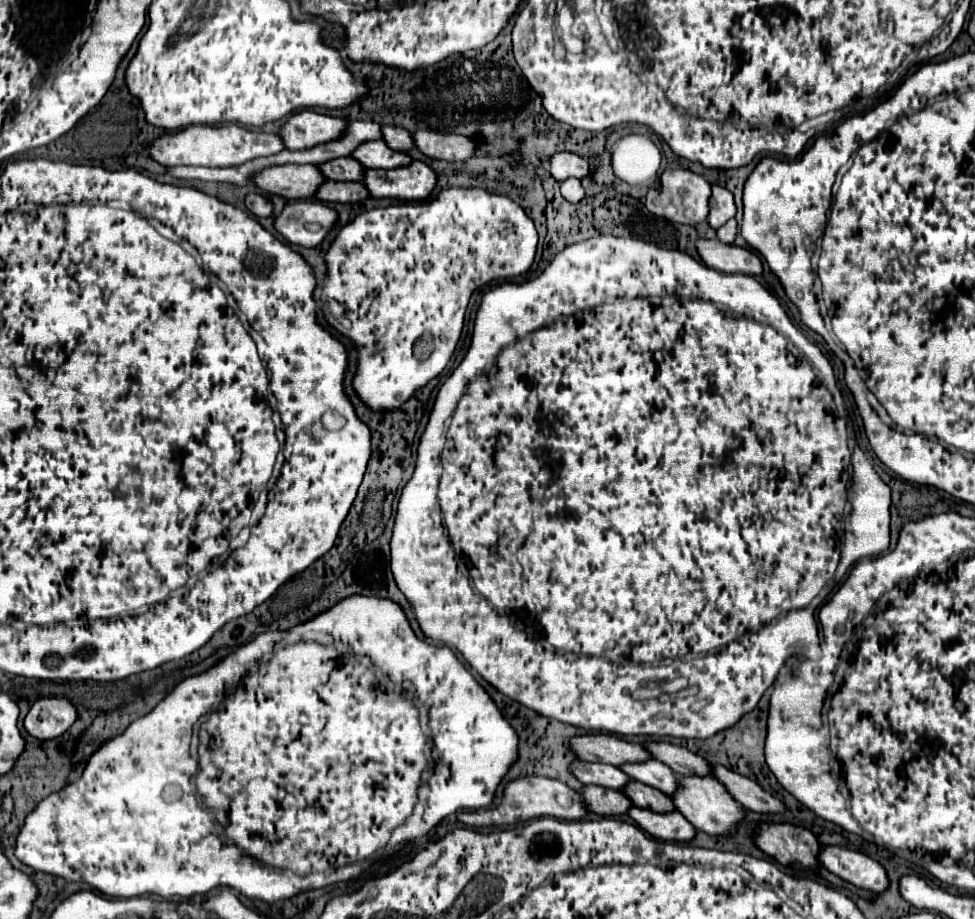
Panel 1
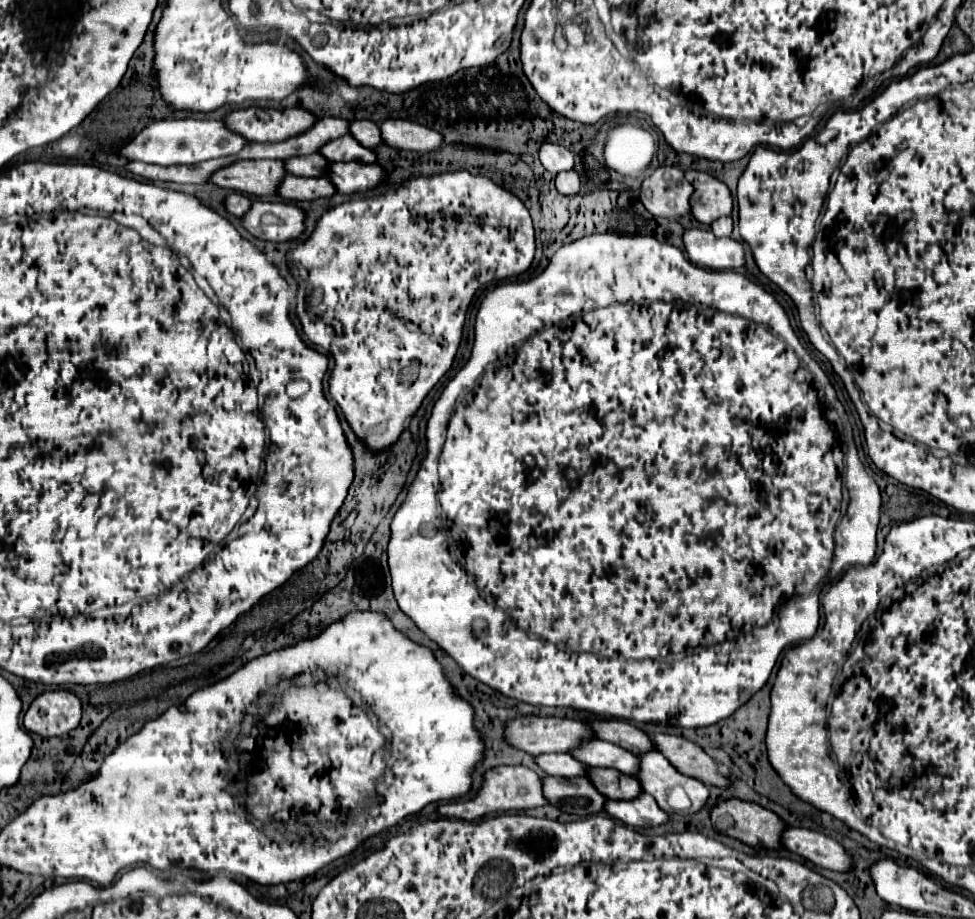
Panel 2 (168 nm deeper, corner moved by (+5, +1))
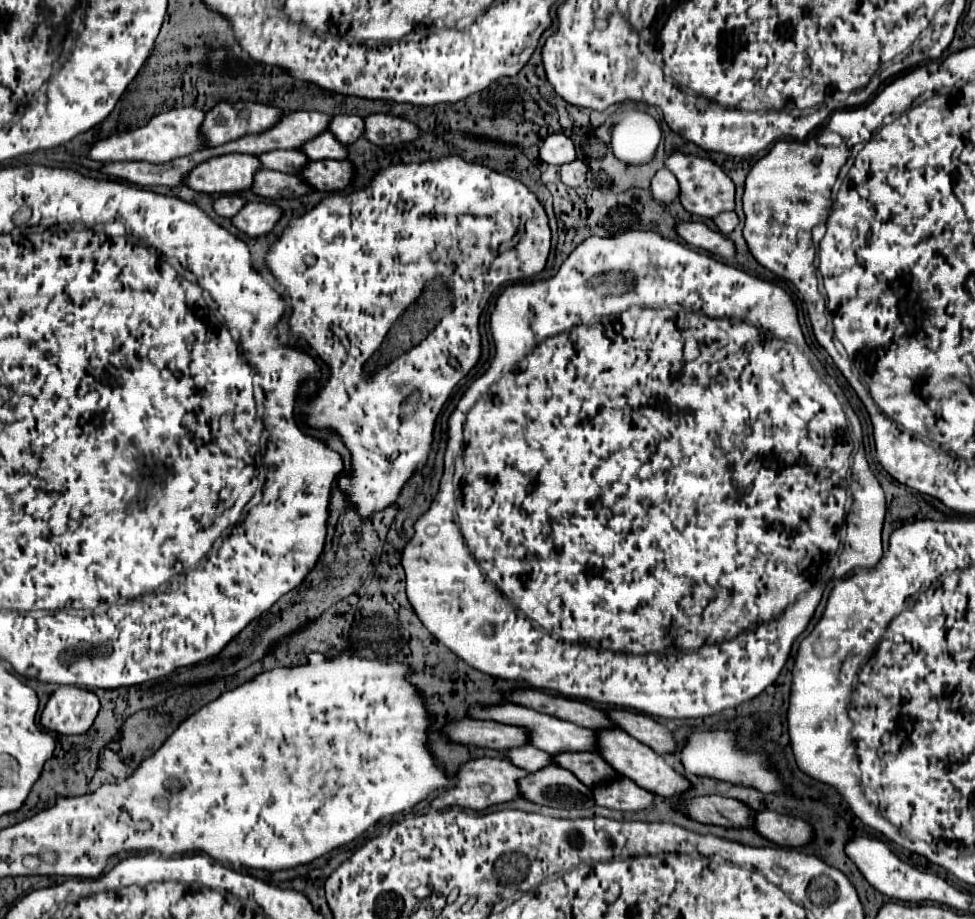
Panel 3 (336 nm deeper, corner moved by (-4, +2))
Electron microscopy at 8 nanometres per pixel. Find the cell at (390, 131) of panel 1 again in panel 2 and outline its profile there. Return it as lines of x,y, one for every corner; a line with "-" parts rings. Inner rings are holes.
349,121
349,135
355,137
367,149
373,149
381,143
381,131
373,121

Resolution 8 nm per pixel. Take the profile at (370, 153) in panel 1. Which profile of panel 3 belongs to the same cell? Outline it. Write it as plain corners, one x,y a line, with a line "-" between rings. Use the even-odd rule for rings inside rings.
330,132
316,136
314,140
306,142
300,150
304,154
312,154
310,160
346,160
348,158
348,148
342,146
338,138
334,138
334,134

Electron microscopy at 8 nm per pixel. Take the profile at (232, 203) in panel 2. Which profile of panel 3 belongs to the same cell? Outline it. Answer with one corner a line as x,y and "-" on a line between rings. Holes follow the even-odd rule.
230,194
230,196
220,196
220,198
214,202
214,210
216,210
216,214
220,214
220,216
234,218
234,214
238,214
244,204
246,204
246,200
244,200
242,196

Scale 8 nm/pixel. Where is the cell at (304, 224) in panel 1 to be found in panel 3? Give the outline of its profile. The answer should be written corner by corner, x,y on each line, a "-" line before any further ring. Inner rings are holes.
248,202
240,214
232,218
232,224
246,232
248,236
266,236
282,218
282,208
276,204
264,204
264,202

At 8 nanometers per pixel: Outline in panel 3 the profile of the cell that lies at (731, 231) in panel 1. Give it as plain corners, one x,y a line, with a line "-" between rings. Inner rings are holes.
724,212
724,214
718,214
718,218
714,218
714,224
718,226
718,230
722,234
730,234
736,226
738,226
738,216
736,212

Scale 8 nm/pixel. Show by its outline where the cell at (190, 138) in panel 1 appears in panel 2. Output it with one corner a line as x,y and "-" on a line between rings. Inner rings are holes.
161,119
149,123
137,137
119,149
119,155
129,161
145,161
155,165
177,165
177,163
199,163
215,157
225,157
241,151
247,141
241,135
233,135
223,121
215,119

